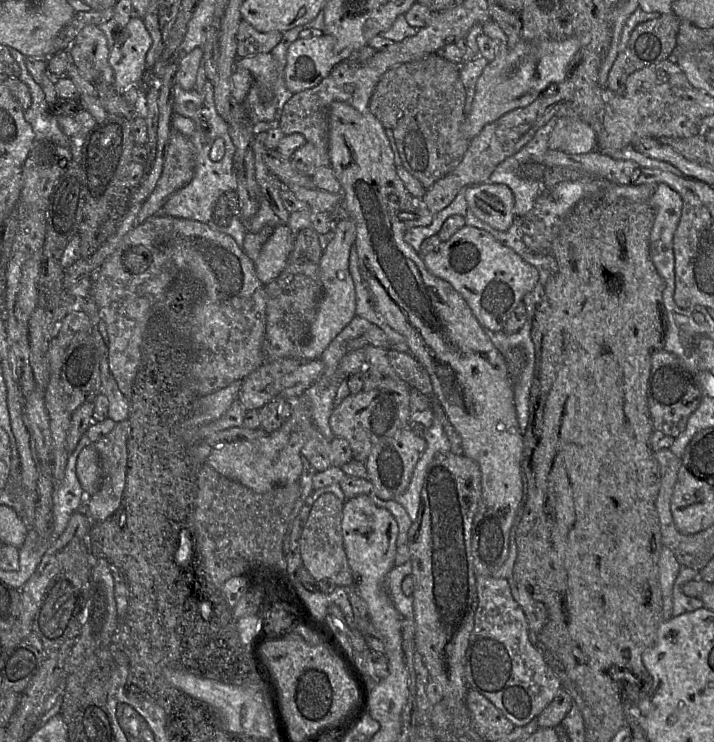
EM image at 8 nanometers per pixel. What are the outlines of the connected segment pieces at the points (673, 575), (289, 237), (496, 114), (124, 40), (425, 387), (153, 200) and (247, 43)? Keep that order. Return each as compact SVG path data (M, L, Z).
M662 546L658 560L658 579L662 595L662 621L667 621L672 616L673 586L680 570L673 552L666 546Z
M279 224L263 245L254 262L256 275L263 285L275 280L285 269L288 257L293 249L294 237L287 224Z
M492 20L482 24L482 33L501 44L494 59L487 64L477 80L471 111L460 128L461 134L469 141L485 125L516 108L527 106L550 85L564 81L568 77L570 62L580 50L580 40L577 37L520 42L514 48L508 48L506 34Z
M131 18L123 28L121 36L109 50L109 64L114 72L114 87L118 93L123 94L127 88L133 85L139 85L140 87L141 82L144 82L146 55L151 45L152 38L143 19Z
M389 349L389 362L398 375L410 388L424 395L434 397L431 379L421 364L409 353Z
M172 127L161 175L137 215L137 225L155 216L176 191L193 179L195 165L193 144L188 137Z
M242 19L237 35L238 58L250 57L260 53L270 53L282 40L283 33L257 31L246 20Z

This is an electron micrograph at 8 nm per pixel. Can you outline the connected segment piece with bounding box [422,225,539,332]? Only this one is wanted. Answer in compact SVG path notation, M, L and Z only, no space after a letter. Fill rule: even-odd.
M468 225L443 242L438 251L430 252L422 259L428 271L450 283L466 301L483 328L492 332L504 331L509 317L523 301L524 296L539 282L539 271L536 267L524 261L514 250L501 244L488 232Z

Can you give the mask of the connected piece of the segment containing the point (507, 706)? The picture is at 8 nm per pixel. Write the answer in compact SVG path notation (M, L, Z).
M477 576L478 606L474 628L465 657L465 677L469 689L484 695L515 726L527 725L554 699L561 683L544 660L542 651L529 638L527 618L514 599L508 579Z

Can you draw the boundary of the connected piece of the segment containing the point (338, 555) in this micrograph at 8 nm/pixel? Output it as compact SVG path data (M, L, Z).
M333 493L322 494L312 505L308 519L299 538L303 566L320 582L330 579L337 586L353 586L353 575L343 545L342 514L345 502Z

